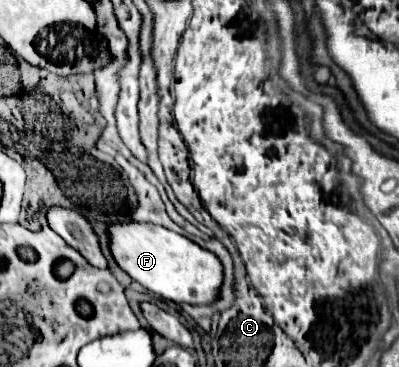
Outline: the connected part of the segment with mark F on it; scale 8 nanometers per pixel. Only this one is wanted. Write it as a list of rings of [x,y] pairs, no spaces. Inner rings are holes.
[[[113,224],[109,228],[111,254],[117,264],[149,292],[177,304],[213,304],[223,284],[221,260],[189,238],[153,224]]]

